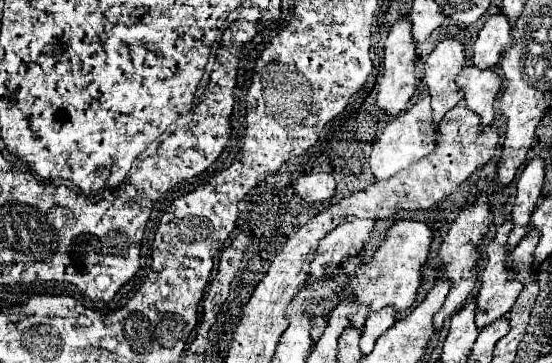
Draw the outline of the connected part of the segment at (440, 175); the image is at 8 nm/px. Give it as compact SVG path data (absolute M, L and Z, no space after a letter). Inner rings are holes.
M457 104L439 122L435 148L429 156L421 158L417 164L411 164L411 168L387 180L377 180L369 188L365 188L365 214L361 218L379 220L379 218L393 216L399 210L431 208L439 200L447 198L463 180L467 180L473 170L489 162L495 156L497 144L499 144L497 132L491 128L485 128L479 132L477 114L467 112L463 104Z

